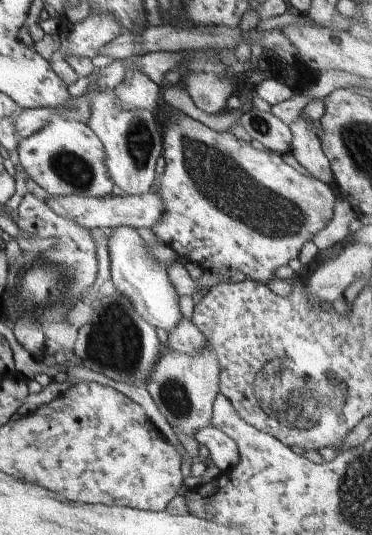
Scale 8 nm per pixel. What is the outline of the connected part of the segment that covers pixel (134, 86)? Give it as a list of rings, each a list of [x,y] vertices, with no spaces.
[[[127,69],[126,77],[114,88],[117,100],[123,109],[149,109],[153,112],[162,88],[149,79],[141,69]]]

